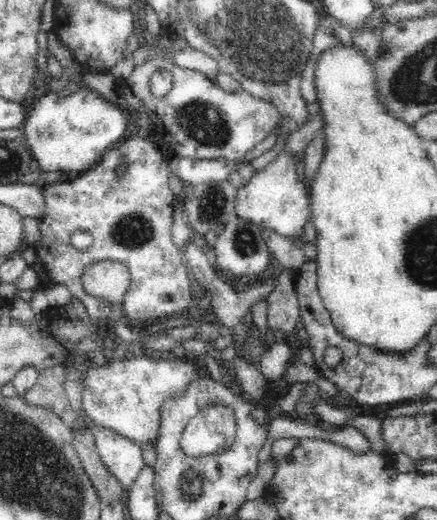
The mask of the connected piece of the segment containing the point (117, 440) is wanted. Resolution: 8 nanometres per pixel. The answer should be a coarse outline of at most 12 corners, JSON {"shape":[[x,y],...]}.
{"shape":[[94,426],[98,457],[127,492],[144,468],[132,440]]}

